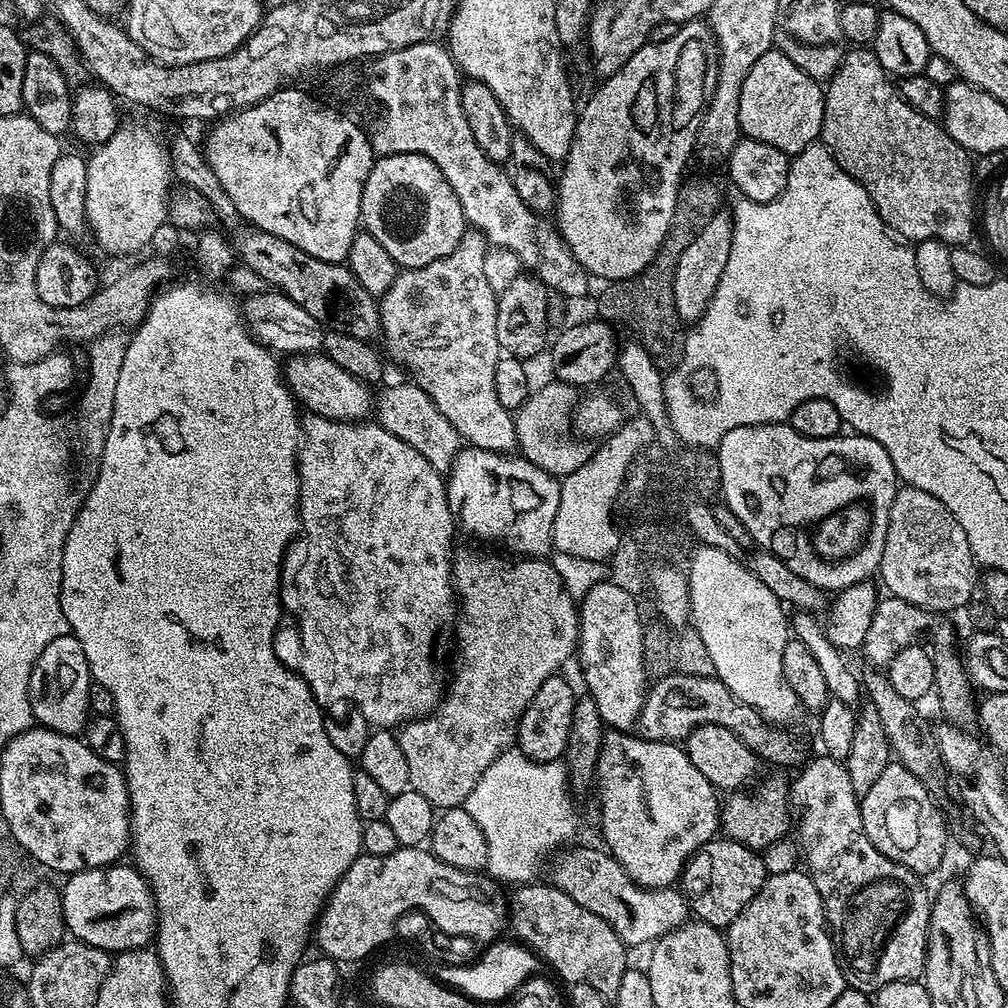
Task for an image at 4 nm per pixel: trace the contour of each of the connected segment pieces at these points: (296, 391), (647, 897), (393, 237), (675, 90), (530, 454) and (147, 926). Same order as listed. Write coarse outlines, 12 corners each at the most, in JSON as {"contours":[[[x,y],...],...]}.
{"contours":[[[323,354],[283,361],[284,382],[313,416],[364,422],[369,385]],[[565,847],[550,882],[625,946],[689,923],[683,891],[639,888],[603,847]],[[373,159],[360,223],[401,269],[466,231],[438,166]],[[703,19],[579,109],[555,227],[589,277],[644,271],[710,99]],[[552,381],[513,417],[519,453],[552,476],[590,455],[575,385]],[[124,862],[73,872],[64,927],[105,954],[153,943],[156,902]]]}

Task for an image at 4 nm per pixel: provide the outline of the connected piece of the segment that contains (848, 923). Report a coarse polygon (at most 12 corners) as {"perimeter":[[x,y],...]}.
{"perimeter":[[841,761],[791,781],[847,987],[919,981],[930,892],[862,830]]}

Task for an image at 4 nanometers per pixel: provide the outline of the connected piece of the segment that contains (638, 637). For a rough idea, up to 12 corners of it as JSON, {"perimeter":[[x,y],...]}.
{"perimeter":[[613,582],[579,601],[579,671],[615,731],[650,683],[640,604]]}

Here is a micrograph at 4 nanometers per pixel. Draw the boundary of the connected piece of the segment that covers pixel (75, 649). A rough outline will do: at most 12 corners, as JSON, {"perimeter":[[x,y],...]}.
{"perimeter":[[54,638],[30,674],[33,721],[79,737],[90,719],[86,654]]}

